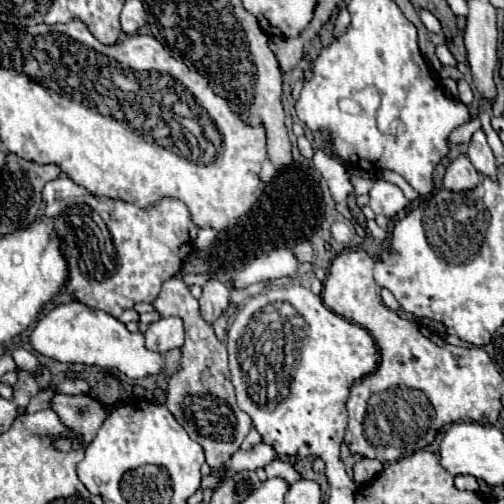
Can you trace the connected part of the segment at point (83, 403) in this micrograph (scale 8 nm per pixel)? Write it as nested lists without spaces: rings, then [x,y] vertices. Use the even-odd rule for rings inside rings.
[[[54,393],[50,407],[60,417],[62,425],[70,431],[68,435],[50,437],[54,449],[58,451],[86,451],[86,447],[92,443],[94,435],[98,433],[100,425],[106,419],[104,407],[90,395],[64,395]],[[86,407],[86,413],[80,413],[80,409]]]

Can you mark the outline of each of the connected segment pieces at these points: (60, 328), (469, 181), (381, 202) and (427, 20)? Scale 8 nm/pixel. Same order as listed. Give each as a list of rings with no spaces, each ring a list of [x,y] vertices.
[[[58,303],[48,313],[44,313],[34,329],[28,335],[30,345],[44,357],[62,363],[82,363],[82,365],[98,365],[98,367],[114,367],[122,371],[130,379],[146,377],[164,369],[164,361],[160,353],[148,351],[144,347],[142,333],[130,333],[116,317],[82,305],[74,303]]]
[[[458,155],[456,159],[450,161],[442,181],[442,185],[450,191],[468,191],[474,189],[478,183],[480,183],[478,171],[474,171],[474,165],[466,155]]]
[[[378,179],[374,183],[374,187],[370,189],[370,203],[368,205],[374,213],[380,213],[380,215],[392,219],[408,207],[408,199],[404,197],[404,193],[398,185]]]
[[[420,9],[418,13],[420,13],[420,19],[422,19],[422,23],[426,25],[428,31],[432,31],[432,33],[442,33],[442,25],[440,25],[440,21],[438,21],[438,17],[436,17],[434,13],[430,13],[428,9]]]

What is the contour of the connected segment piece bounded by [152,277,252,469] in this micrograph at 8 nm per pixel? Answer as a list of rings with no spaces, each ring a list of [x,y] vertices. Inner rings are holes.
[[[180,277],[168,279],[152,305],[162,319],[180,317],[186,331],[180,369],[168,379],[166,407],[174,415],[174,419],[188,431],[190,439],[202,445],[206,463],[212,469],[218,469],[222,465],[222,459],[228,459],[234,451],[240,449],[240,443],[252,429],[250,415],[246,415],[236,405],[234,387],[230,381],[228,349],[216,339],[212,325],[198,315],[198,301],[190,295],[190,289]]]

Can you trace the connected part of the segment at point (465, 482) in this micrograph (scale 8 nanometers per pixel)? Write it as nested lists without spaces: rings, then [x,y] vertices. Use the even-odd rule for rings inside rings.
[[[458,475],[456,477],[456,489],[460,491],[478,491],[478,479],[472,475]]]

